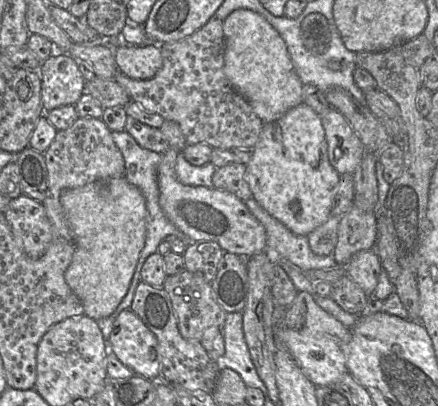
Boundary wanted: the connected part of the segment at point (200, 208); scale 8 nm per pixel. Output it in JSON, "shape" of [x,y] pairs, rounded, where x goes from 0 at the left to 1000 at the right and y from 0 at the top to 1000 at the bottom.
{"shape":[[[393,365],[370,377],[361,409],[363,502],[379,537],[438,596],[486,594],[523,623],[568,635],[610,616],[603,557],[539,480],[491,461],[416,453],[400,409],[409,372]]]}

